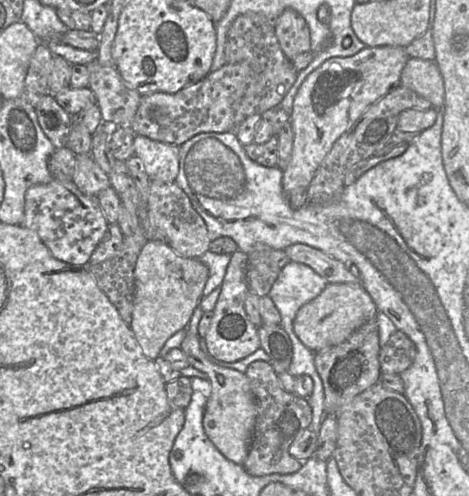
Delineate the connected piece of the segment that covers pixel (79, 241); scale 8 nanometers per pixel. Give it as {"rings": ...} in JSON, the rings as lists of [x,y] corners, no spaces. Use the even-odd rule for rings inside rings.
{"rings":[[[52,179],[26,191],[22,225],[34,231],[57,260],[74,266],[87,266],[109,224],[97,196],[82,193],[73,180]]]}

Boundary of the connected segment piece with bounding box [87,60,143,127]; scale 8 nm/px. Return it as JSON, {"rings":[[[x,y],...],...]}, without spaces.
{"rings":[[[96,60],[89,62],[87,66],[90,73],[88,87],[94,94],[102,120],[120,127],[130,127],[143,95],[124,82],[115,66],[102,66]]]}

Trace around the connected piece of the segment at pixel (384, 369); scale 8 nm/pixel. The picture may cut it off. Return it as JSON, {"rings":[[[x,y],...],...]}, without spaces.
{"rings":[[[401,331],[394,332],[379,352],[381,374],[400,374],[411,366],[415,355],[416,348],[410,338]]]}

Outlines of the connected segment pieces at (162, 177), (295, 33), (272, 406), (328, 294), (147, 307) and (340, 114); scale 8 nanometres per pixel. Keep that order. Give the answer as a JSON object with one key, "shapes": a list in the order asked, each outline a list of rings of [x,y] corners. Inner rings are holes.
{"shapes":[[[[135,136],[134,155],[140,158],[151,180],[174,182],[179,172],[178,146]]],[[[285,9],[275,19],[275,34],[289,59],[310,51],[310,31],[304,18],[294,9]]],[[[259,360],[251,363],[245,375],[258,409],[249,452],[243,464],[245,470],[252,476],[297,472],[303,462],[291,456],[289,449],[294,440],[311,424],[312,409],[308,399],[285,391],[279,375],[267,361]]],[[[358,283],[328,284],[296,314],[293,329],[300,341],[314,353],[345,341],[366,322],[376,317],[378,309],[371,296]]],[[[150,240],[143,246],[134,270],[135,292],[129,326],[148,359],[154,360],[161,357],[160,351],[166,341],[188,325],[195,308],[204,297],[203,289],[208,276],[208,267],[198,258],[178,255],[165,241]]],[[[402,46],[365,47],[353,56],[327,59],[305,78],[289,114],[294,139],[291,158],[282,177],[287,198],[291,191],[308,185],[336,140],[372,104],[400,85],[402,70],[409,59]]]]}

